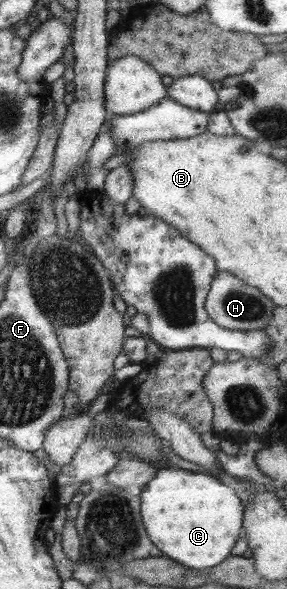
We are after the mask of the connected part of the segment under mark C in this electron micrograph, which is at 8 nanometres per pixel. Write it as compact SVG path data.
M181 468L160 469L154 474L152 481L144 487L142 495L142 523L146 523L146 531L150 531L150 539L162 547L162 553L170 559L178 559L178 563L190 569L213 570L238 541L244 529L244 507L235 491L220 483L216 476L191 472Z

